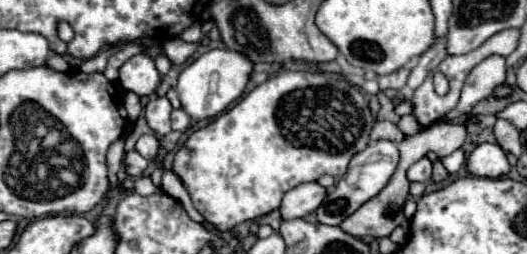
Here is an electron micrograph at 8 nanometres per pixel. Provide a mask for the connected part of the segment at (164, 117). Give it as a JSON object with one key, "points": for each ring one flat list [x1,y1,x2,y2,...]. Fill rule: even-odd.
{"points":[[167,96,151,100,145,106,145,116,147,116,147,124,151,126,151,130,155,130,159,136,165,136,171,132,171,102,167,100]]}

